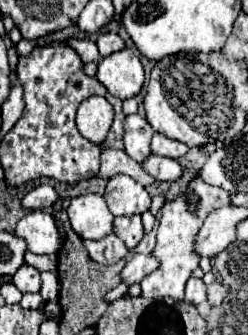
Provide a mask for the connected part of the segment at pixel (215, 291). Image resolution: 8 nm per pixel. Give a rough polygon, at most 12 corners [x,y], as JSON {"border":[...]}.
{"border":[[220,281],[208,285],[208,303],[220,305],[228,287]]}

